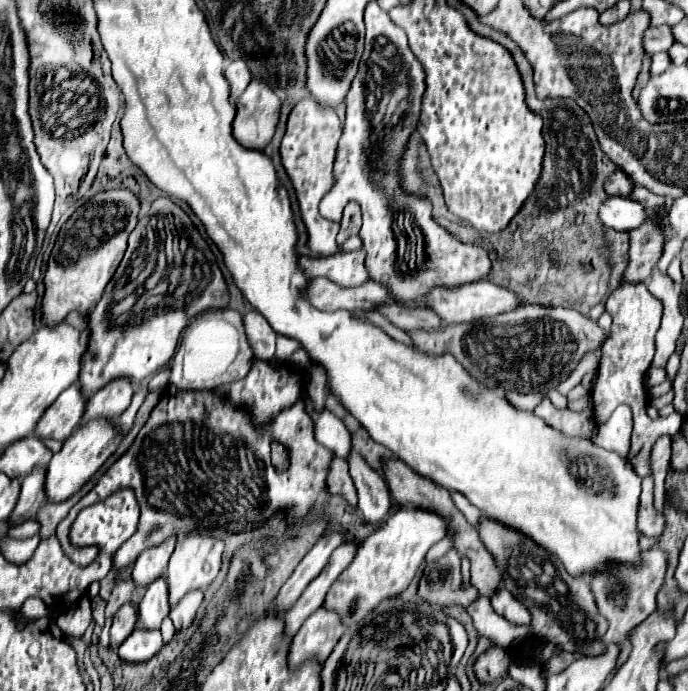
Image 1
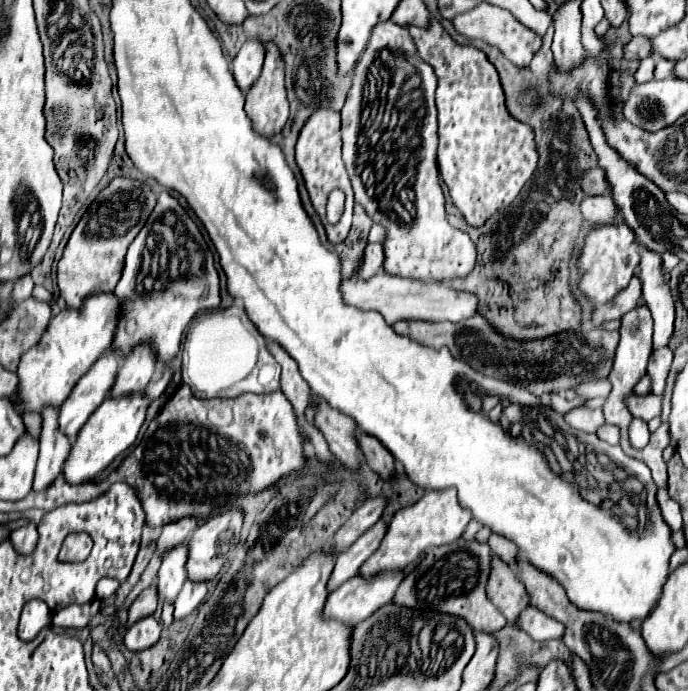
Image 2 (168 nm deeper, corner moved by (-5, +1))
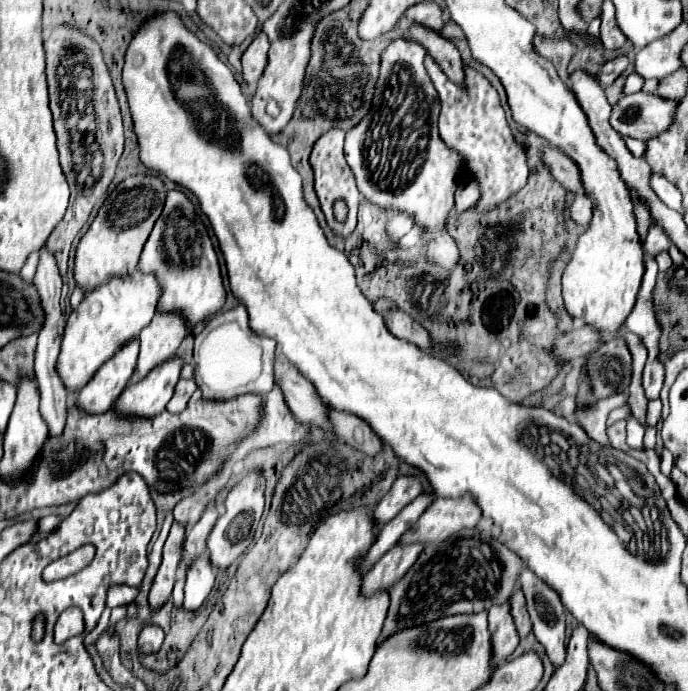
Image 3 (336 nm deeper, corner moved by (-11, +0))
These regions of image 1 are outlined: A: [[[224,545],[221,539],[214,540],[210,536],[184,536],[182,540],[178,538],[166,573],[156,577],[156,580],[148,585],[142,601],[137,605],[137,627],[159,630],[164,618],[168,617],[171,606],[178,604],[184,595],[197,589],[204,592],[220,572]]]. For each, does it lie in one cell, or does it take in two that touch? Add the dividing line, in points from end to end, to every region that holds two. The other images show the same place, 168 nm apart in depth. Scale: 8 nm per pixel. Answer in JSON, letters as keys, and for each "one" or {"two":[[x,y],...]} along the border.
{"A":{"two":[[166,573],[168,602],[171,605]]}}

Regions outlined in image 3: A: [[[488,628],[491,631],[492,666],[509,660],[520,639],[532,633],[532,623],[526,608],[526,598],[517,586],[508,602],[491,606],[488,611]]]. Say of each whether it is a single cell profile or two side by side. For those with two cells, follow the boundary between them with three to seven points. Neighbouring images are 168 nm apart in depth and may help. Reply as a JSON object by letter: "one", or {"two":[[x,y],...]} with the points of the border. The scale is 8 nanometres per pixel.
{"A":{"two":[[509,601],[510,615],[520,638]]}}

